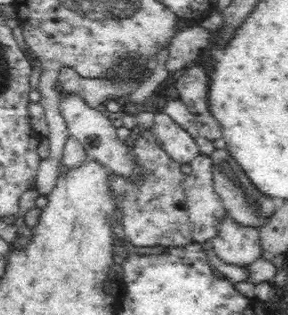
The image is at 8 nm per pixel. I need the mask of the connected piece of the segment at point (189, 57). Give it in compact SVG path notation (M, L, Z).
M195 24L179 30L169 42L166 68L172 73L197 62L209 48L210 32L207 28Z

